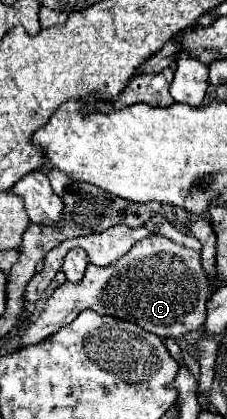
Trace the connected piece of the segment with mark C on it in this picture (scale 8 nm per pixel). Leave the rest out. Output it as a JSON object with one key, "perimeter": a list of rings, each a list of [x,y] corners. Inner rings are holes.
{"perimeter":[[[151,234],[137,242],[123,258],[119,258],[119,262],[105,268],[89,264],[85,278],[79,284],[67,282],[65,286],[59,286],[47,298],[45,310],[37,316],[37,320],[29,322],[21,332],[17,348],[33,346],[45,340],[73,322],[79,312],[87,308],[97,314],[135,322],[159,338],[181,338],[191,330],[199,330],[205,322],[205,302],[209,294],[211,286],[201,268],[201,254],[175,244],[165,236]]]}

